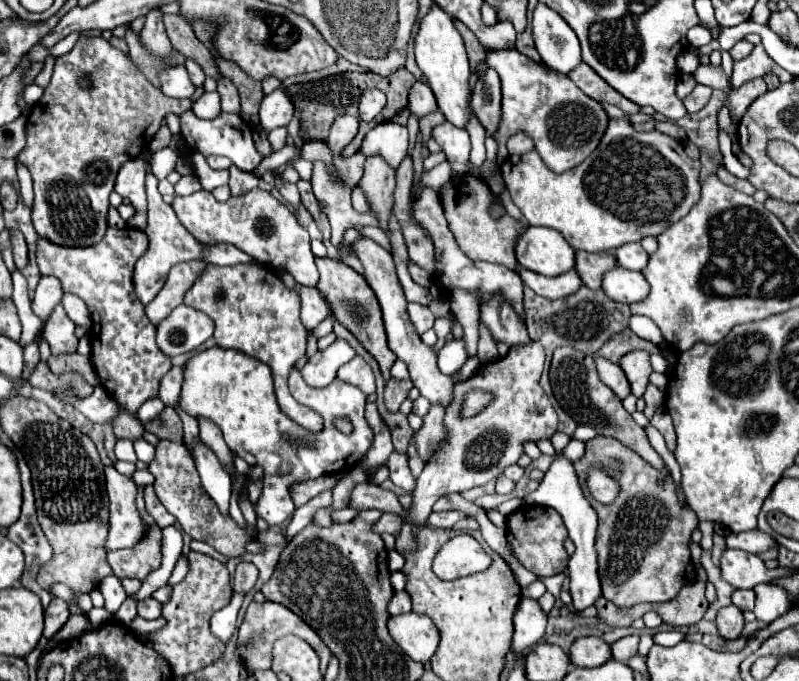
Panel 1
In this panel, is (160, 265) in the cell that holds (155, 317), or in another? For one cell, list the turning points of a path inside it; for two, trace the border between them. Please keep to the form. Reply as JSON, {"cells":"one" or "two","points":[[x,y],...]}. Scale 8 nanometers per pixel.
{"cells":"two","points":[[145,307],[158,295],[162,286],[166,283],[170,270],[176,264],[191,261],[204,261],[207,263]]}

